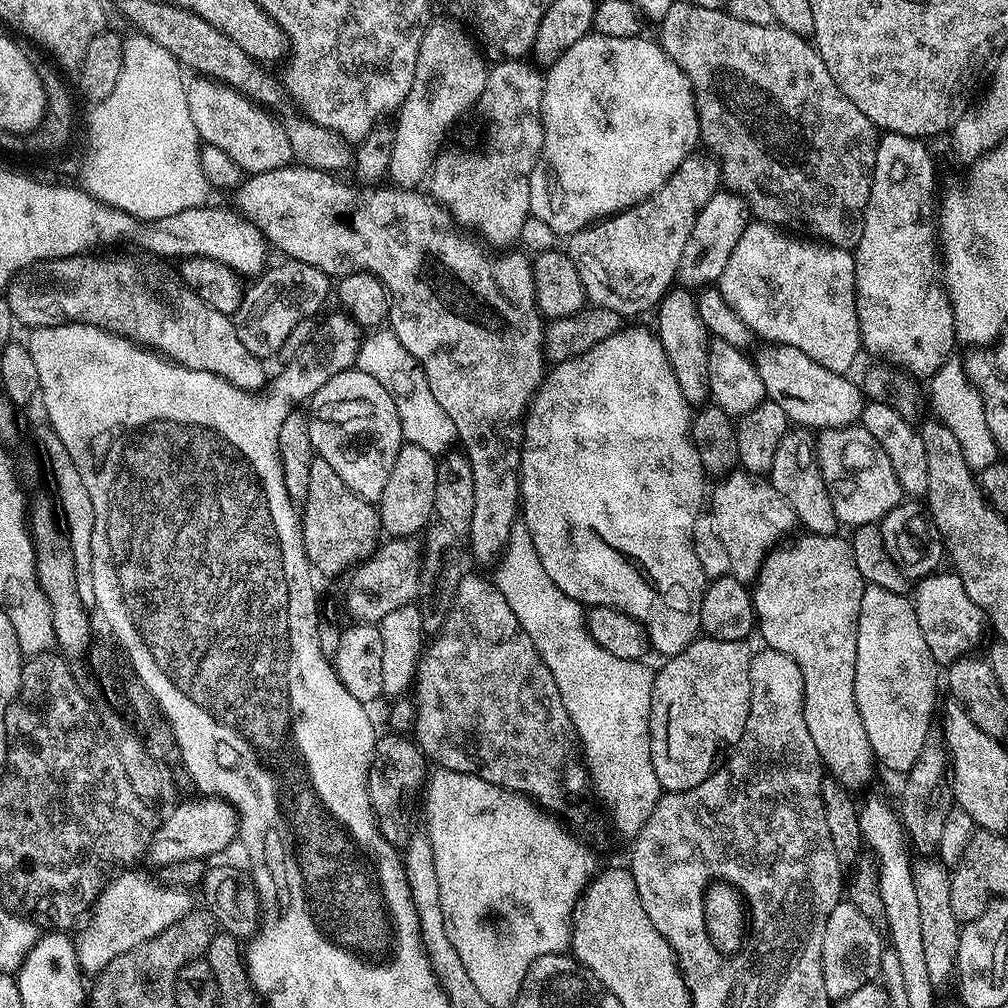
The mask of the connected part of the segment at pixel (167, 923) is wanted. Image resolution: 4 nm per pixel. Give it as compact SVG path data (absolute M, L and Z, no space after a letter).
M121 871L105 885L87 917L88 929L81 934L80 940L78 936L80 966L85 973L101 972L106 965L114 962L114 958L118 958L118 954L126 954L126 950L142 946L142 942L162 934L162 930L174 926L193 911L193 893L189 889L173 888L153 873L152 877L148 872L128 871Z

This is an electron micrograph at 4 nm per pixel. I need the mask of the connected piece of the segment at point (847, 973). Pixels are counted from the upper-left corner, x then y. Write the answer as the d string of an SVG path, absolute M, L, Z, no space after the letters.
M847 902L834 906L830 918L826 918L826 935L822 938L822 982L826 982L829 1001L846 998L873 983L879 977L885 947L881 929L871 924L862 910Z

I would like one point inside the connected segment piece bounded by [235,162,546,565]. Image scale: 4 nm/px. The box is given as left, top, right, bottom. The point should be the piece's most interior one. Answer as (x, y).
(470, 321)

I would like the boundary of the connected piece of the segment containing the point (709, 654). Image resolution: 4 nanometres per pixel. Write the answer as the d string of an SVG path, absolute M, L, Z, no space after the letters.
M697 638L692 641L690 646L686 646L686 650L682 650L676 656L669 656L663 661L664 665L659 669L655 669L654 675L652 677L652 697L650 698L650 718L648 719L648 733L650 734L650 758L654 762L654 774L658 774L658 782L660 783L661 789L664 792L685 792L686 790L694 790L694 786L698 786L703 782L707 776L709 776L712 771L717 767L718 759L716 760L716 755L719 754L720 748L727 749L729 746L735 746L737 742L742 738L742 734L746 730L746 718L750 714L750 662L754 655L754 648L751 648L751 643L748 640L735 640L734 642L726 642L725 640L714 640L711 638Z

